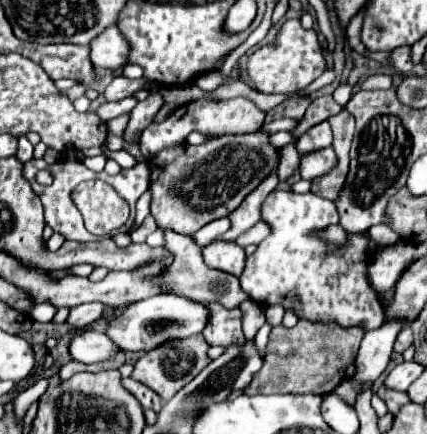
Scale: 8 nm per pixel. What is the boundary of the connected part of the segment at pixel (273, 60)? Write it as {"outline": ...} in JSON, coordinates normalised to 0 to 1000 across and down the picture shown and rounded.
{"outline":[[[674,44],[646,85],[642,104],[609,108],[581,136],[581,177],[600,191],[609,214],[689,214],[698,205],[721,200],[735,182],[745,182],[763,159],[754,104],[740,90],[735,67],[707,67],[698,44]]]}

